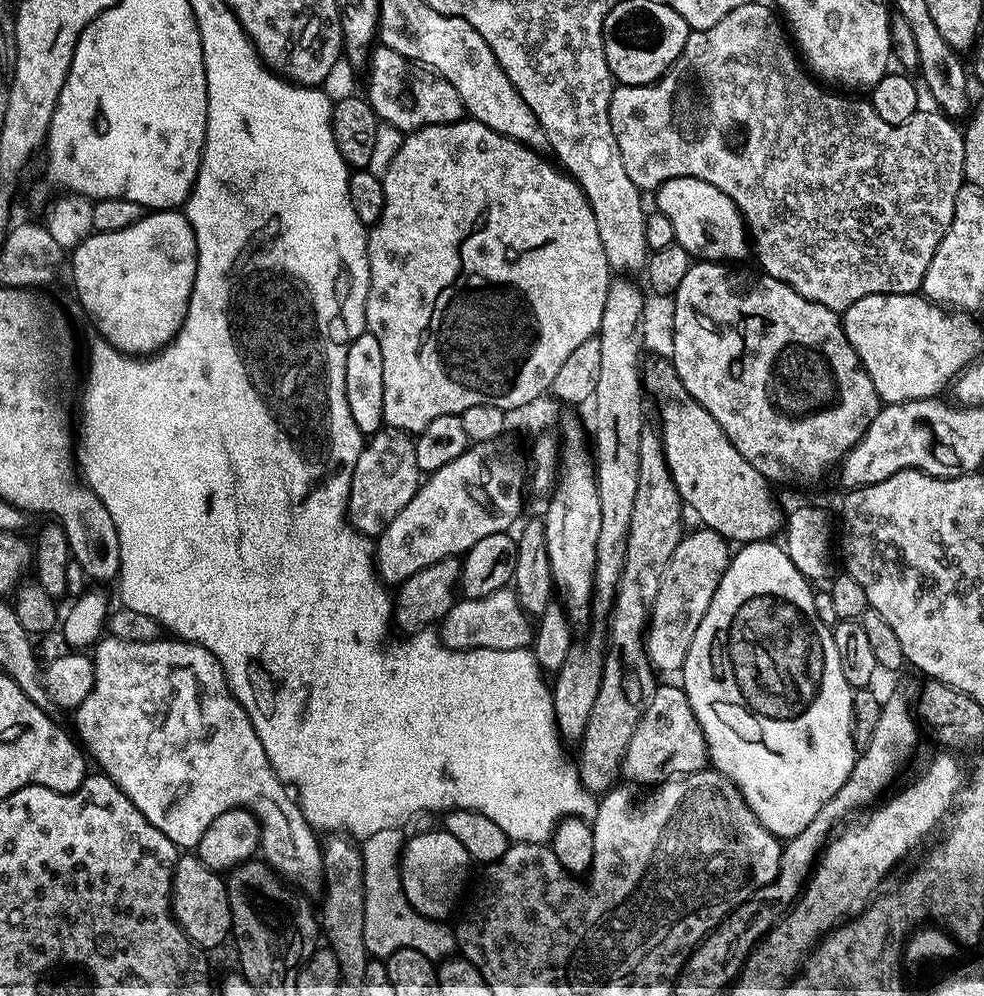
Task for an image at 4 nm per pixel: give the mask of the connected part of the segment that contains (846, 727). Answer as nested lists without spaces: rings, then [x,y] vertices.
[[[755,540],[739,549],[741,552],[731,557],[728,568],[718,582],[718,590],[690,642],[690,648],[684,659],[682,669],[682,687],[690,704],[690,710],[704,736],[711,767],[719,772],[725,781],[728,780],[740,791],[746,807],[752,816],[772,836],[791,838],[802,834],[810,822],[838,794],[838,790],[846,782],[850,770],[856,765],[858,749],[852,737],[852,693],[853,685],[848,685],[848,676],[844,673],[845,661],[834,650],[832,628],[824,625],[820,612],[816,609],[816,600],[812,597],[813,585],[808,577],[803,576],[788,557],[787,551],[780,548],[772,540]]]

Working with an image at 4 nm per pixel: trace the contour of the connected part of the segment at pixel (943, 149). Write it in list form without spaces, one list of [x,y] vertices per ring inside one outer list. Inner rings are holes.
[[[749,2],[746,6],[738,6],[738,10],[730,10],[722,22],[718,22],[709,28],[689,31],[686,38],[686,46],[682,46],[682,54],[678,54],[680,64],[673,62],[667,72],[656,81],[655,84],[620,84],[613,87],[608,117],[612,133],[618,144],[618,154],[622,156],[622,166],[626,166],[626,174],[630,176],[630,182],[641,190],[655,190],[672,178],[672,168],[676,172],[700,172],[700,180],[710,182],[710,186],[718,186],[728,195],[728,199],[734,201],[744,214],[744,219],[749,225],[756,227],[756,256],[765,273],[782,282],[786,282],[802,298],[818,302],[837,314],[843,314],[848,307],[858,298],[866,298],[870,294],[879,292],[914,292],[919,293],[924,286],[926,270],[930,266],[930,258],[934,258],[934,250],[938,250],[938,242],[946,234],[950,222],[954,218],[954,202],[958,190],[965,187],[964,179],[964,138],[951,119],[939,110],[932,112],[917,111],[907,124],[891,124],[882,122],[878,114],[872,109],[871,103],[860,100],[847,100],[844,96],[835,96],[835,91],[821,86],[805,69],[786,35],[786,28],[778,19],[777,13],[771,7],[764,4]],[[692,64],[696,64],[696,80],[692,80]],[[724,116],[732,116],[736,120],[744,120],[748,127],[748,143],[740,146],[739,150],[733,147],[722,150],[720,148],[720,131],[718,122],[724,121]],[[930,154],[942,154],[940,174],[938,174],[938,158],[932,158],[932,166],[920,166],[918,172],[924,176],[916,176],[916,172],[910,172],[908,164],[914,162],[928,162]]]

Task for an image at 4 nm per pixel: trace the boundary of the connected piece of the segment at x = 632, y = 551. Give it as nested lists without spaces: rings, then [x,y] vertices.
[[[644,426],[638,442],[638,494],[634,494],[634,514],[630,514],[626,560],[670,559],[682,538],[680,508],[682,501],[664,457],[661,433]]]

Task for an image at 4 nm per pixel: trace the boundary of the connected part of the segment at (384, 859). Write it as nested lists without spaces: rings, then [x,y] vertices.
[[[397,826],[370,834],[359,845],[364,892],[364,947],[372,958],[387,958],[403,948],[432,954],[436,947],[448,952],[454,948],[454,932],[447,923],[429,920],[414,911],[400,885],[400,853],[406,832]]]

